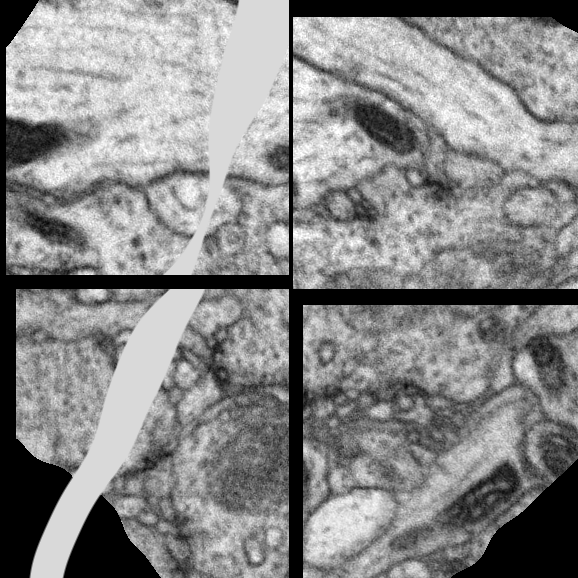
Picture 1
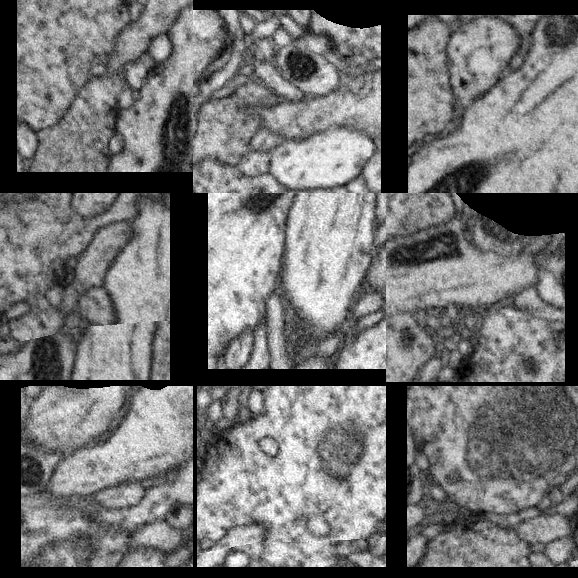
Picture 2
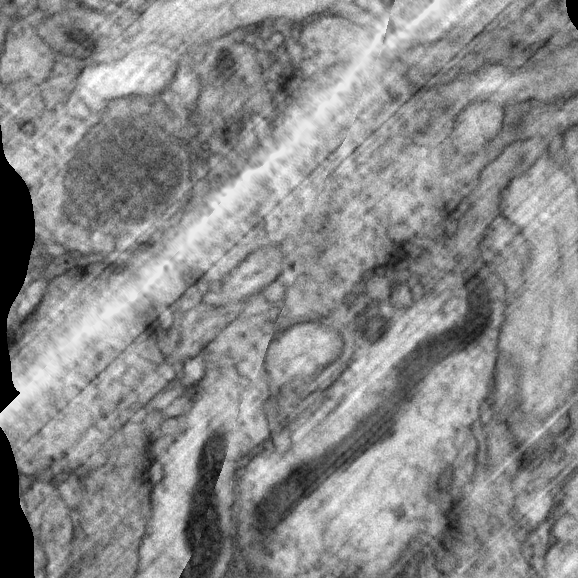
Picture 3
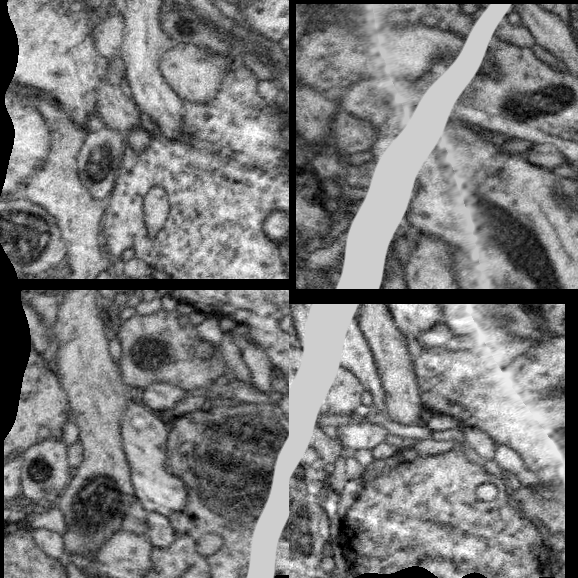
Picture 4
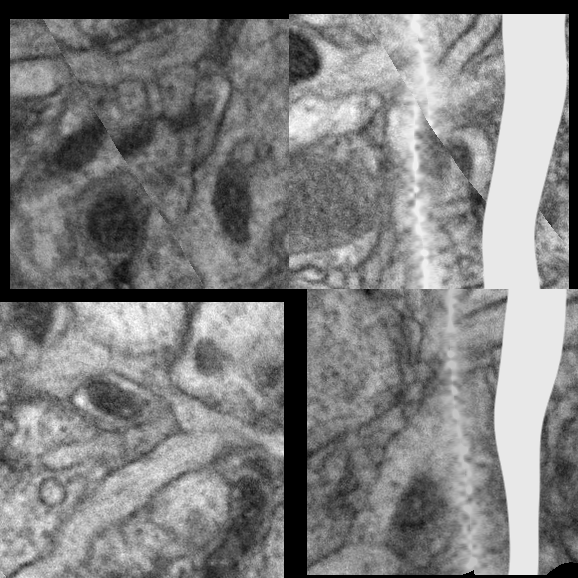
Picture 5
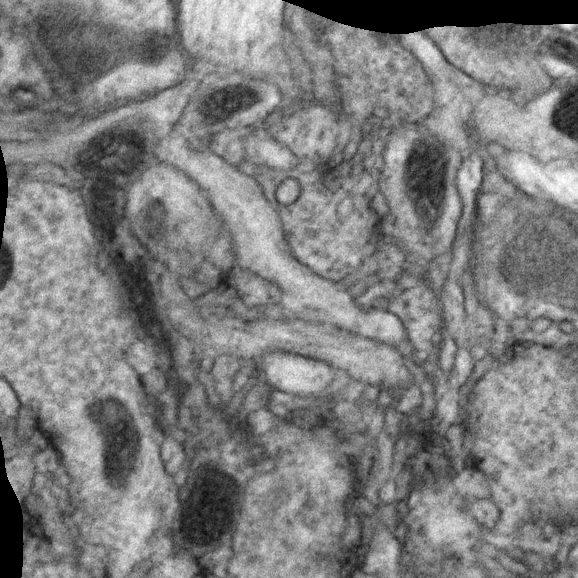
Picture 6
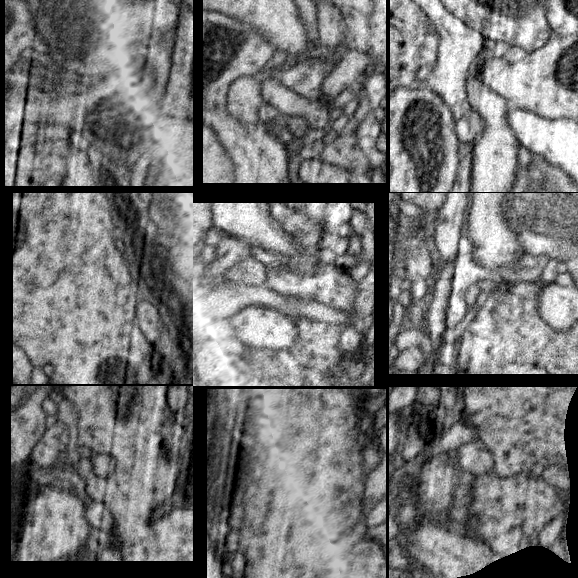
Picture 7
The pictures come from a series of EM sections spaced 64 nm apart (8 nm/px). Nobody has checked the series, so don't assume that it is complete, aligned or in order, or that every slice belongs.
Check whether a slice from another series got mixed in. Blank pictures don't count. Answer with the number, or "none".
none

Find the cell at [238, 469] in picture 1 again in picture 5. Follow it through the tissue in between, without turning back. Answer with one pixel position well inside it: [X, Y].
[315, 206]

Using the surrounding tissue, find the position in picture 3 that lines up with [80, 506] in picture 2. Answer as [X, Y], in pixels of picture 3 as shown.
[413, 58]

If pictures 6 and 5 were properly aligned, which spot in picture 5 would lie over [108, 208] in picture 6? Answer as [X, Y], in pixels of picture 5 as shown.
[248, 521]

